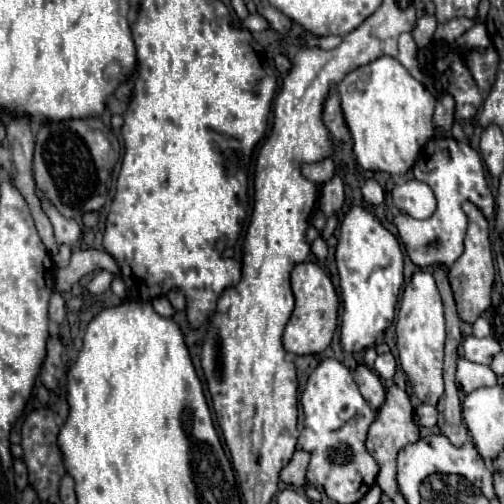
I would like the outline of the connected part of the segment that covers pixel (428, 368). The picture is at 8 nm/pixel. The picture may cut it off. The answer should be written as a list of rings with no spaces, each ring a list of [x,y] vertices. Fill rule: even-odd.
[[[429,271],[413,275],[405,287],[397,312],[397,351],[401,368],[411,383],[413,393],[427,405],[435,405],[443,393],[443,345],[445,345],[445,319],[435,279]]]

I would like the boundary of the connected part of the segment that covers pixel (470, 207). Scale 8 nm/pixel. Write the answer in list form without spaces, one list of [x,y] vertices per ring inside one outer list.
[[[463,203],[463,211],[469,219],[467,237],[465,237],[465,251],[463,255],[449,267],[449,283],[453,289],[453,297],[457,303],[457,313],[463,323],[475,323],[487,307],[491,305],[491,289],[495,281],[494,258],[489,238],[488,221],[481,215],[481,211],[473,203]]]

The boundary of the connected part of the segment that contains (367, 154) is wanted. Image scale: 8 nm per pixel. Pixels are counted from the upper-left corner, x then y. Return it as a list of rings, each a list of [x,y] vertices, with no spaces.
[[[379,57],[337,83],[345,123],[353,137],[353,153],[357,165],[365,171],[383,171],[389,175],[405,175],[419,151],[433,137],[431,117],[435,111],[435,95],[423,87],[393,57]]]

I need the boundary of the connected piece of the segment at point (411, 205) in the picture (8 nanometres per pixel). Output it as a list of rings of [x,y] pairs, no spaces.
[[[411,179],[393,189],[393,203],[415,219],[429,219],[435,211],[435,195],[423,181]]]

